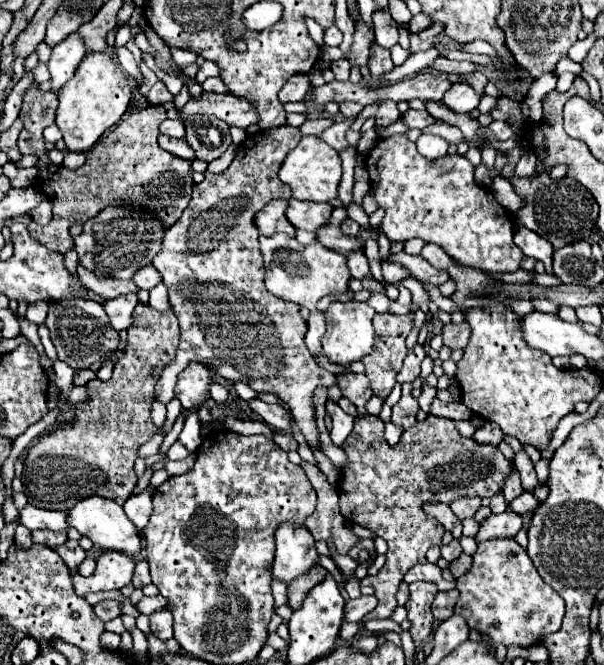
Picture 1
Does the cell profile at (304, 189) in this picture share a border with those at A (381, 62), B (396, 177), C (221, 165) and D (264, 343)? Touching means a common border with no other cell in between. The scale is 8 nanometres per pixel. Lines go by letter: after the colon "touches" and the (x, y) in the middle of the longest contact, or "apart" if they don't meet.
A: apart
B: apart
C: apart
D: touches (281, 165)

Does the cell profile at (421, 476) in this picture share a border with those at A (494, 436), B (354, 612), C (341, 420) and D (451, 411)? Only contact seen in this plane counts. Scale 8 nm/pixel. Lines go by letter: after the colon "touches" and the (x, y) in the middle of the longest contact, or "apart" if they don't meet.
A: touches (483, 444)
B: touches (374, 608)
C: touches (349, 433)
D: touches (442, 417)

